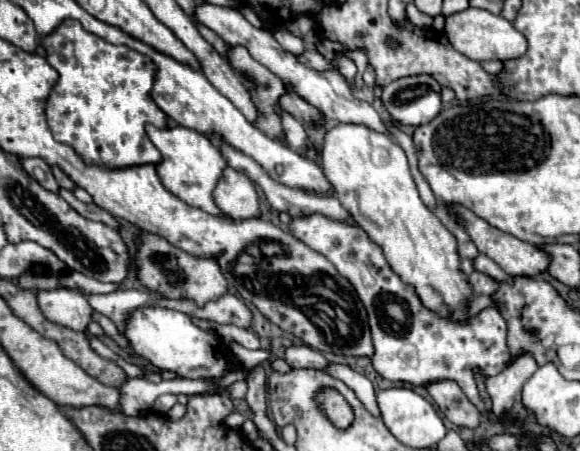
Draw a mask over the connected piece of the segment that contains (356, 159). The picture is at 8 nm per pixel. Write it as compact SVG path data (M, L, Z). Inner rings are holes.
M337 124L325 132L323 146L321 146L321 166L327 180L335 188L335 196L353 214L355 222L369 234L369 238L383 248L387 262L393 266L393 270L401 276L403 282L415 288L421 302L443 316L453 316L455 320L463 322L467 318L465 310L469 300L473 298L473 290L469 286L467 276L459 270L459 254L457 254L455 236L421 202L403 148L393 144L393 140L387 134L369 130L367 126Z

